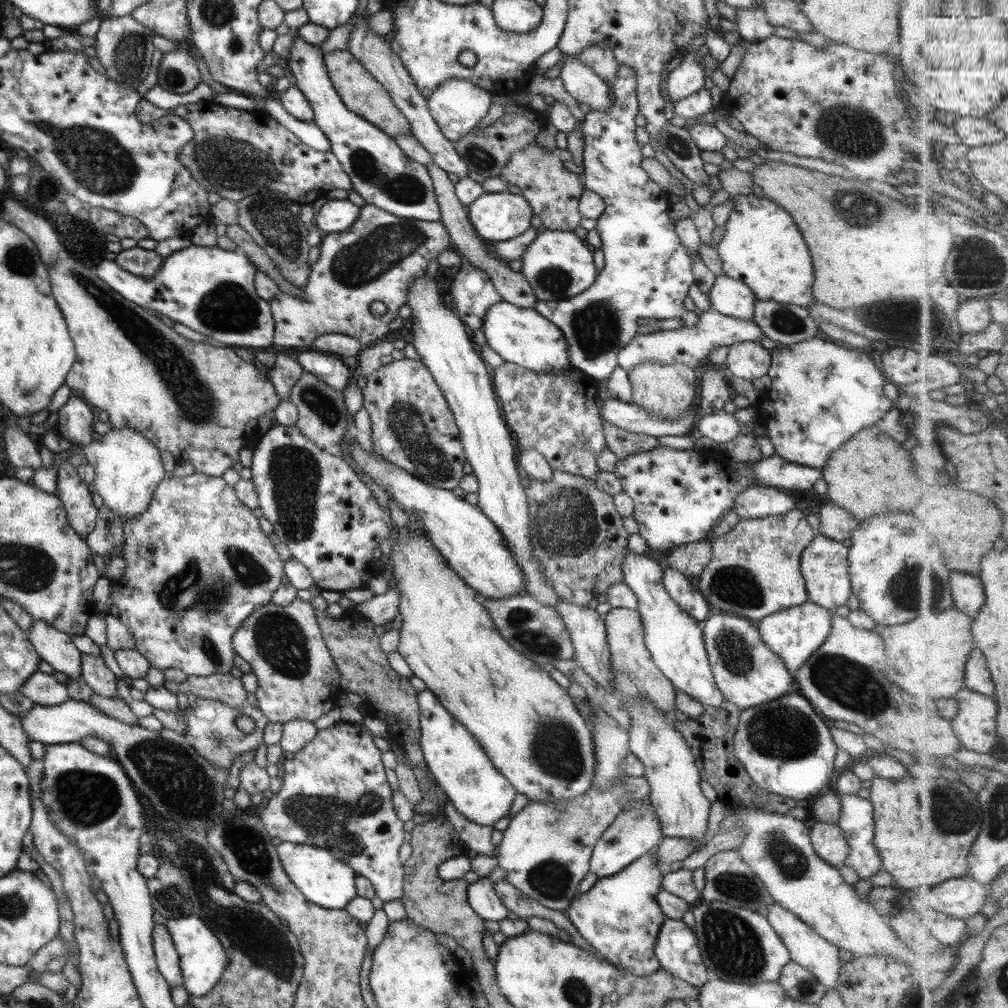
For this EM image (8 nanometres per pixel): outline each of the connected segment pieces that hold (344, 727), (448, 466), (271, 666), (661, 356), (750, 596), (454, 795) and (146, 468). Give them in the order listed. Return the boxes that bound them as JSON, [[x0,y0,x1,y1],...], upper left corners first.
[[258,721,406,903],[362,357,467,491],[232,599,344,724],[617,310,763,373],[698,509,817,622],[418,691,516,826],[80,428,164,521]]

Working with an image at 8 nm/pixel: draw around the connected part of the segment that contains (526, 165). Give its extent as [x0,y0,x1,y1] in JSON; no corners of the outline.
[500,140,585,232]

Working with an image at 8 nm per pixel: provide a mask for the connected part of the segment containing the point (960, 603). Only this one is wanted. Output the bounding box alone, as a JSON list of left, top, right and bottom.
[952,572,986,616]

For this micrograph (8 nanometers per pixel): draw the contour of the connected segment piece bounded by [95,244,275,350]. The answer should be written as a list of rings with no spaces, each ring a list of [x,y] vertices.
[[[191,245],[173,252],[171,255],[164,257],[162,266],[158,272],[151,277],[141,277],[116,264],[115,261],[104,260],[96,274],[106,283],[113,291],[121,294],[130,302],[141,306],[151,312],[164,314],[174,323],[184,324],[200,334],[204,334],[208,341],[221,346],[242,347],[267,349],[273,344],[275,335],[275,321],[271,314],[269,301],[264,300],[257,295],[255,289],[255,274],[257,267],[250,261],[240,250],[226,250],[220,247]]]

